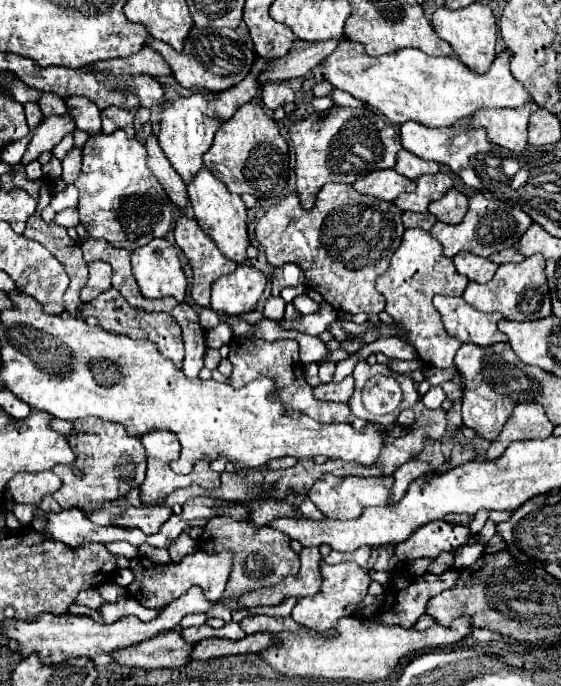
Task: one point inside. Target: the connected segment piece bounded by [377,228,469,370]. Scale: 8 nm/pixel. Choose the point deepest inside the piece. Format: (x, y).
(419, 269)

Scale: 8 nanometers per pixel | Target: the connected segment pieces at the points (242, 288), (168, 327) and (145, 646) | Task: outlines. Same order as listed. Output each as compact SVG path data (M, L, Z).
M239 264L229 276L221 276L211 288L211 308L227 314L241 314L255 310L257 300L265 290L267 278L261 270Z
M111 290L103 292L103 294L97 296L93 302L85 302L85 304L77 310L77 314L79 314L79 316L97 316L99 321L98 326L101 326L101 329L107 330L107 332L111 334L125 334L125 336L131 336L131 338L135 338L135 340L147 338L147 340L155 342L155 344L159 346L159 350L161 350L167 358L171 358L171 360L181 368L181 360L183 360L183 336L181 336L181 328L177 326L177 322L173 322L173 318L171 318L169 314L165 314L165 312L149 314L149 312L145 312L145 310L133 310L133 306L129 306L129 304L125 302L125 298L121 298L119 306L115 308L115 306L109 304L111 300L103 298L103 296L107 296L109 292L111 292Z
M169 630L149 642L129 646L129 650L113 652L119 664L137 666L137 668L181 668L191 662L193 642L185 642L179 632Z

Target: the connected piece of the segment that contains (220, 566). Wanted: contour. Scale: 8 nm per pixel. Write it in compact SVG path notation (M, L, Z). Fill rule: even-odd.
M195 550L193 554L187 554L181 562L177 564L153 564L149 558L133 558L131 560L131 570L135 574L135 580L129 584L129 594L139 600L145 608L161 610L165 604L177 600L183 596L191 586L201 586L210 602L216 602L225 592L225 584L229 578L229 570L233 566L233 552L225 550L219 554L209 554L205 550Z

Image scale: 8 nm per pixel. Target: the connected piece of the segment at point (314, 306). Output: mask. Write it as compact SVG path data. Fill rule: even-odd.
M301 294L293 300L293 306L297 312L301 314L313 314L313 312L319 312L319 304L315 300L311 300L307 294Z

